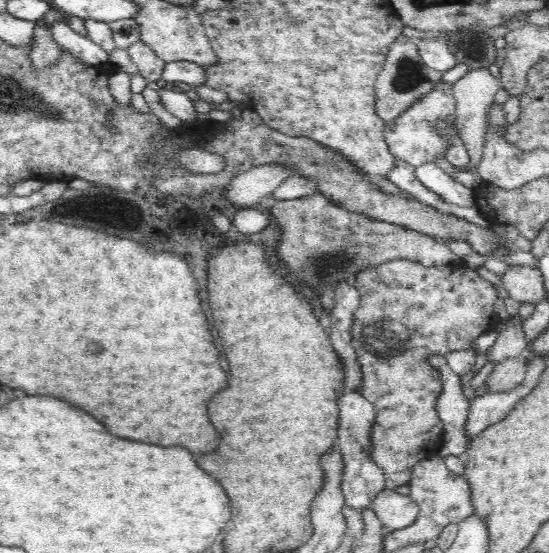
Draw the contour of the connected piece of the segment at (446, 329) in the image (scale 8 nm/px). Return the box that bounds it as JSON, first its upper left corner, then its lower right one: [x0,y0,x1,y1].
[351,259,499,490]

